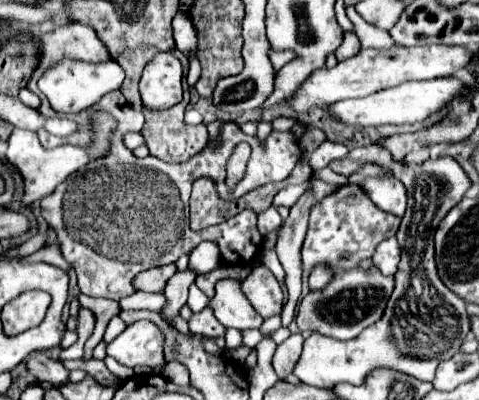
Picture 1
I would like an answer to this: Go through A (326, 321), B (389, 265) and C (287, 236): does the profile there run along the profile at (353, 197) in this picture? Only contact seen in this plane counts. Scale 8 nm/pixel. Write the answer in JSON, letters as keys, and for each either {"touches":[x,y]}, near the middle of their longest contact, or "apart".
{"A":{"touches":[347,269]},"B":{"touches":[380,242]},"C":{"touches":[308,224]}}

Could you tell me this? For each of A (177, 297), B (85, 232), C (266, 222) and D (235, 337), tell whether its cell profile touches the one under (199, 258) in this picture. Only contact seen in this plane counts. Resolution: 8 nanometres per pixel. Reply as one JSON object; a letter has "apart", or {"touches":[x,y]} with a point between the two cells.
{"A":{"touches":[192,271]},"B":{"touches":[211,242]},"C":"apart","D":"apart"}

